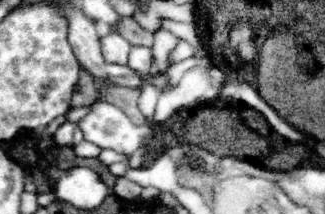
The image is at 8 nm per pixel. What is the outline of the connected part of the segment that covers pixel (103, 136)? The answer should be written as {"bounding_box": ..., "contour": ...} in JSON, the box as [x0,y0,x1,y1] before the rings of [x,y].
{"bounding_box":[79,102,149,156],"contour":[[[97,102],[93,110],[79,122],[79,128],[87,142],[99,146],[101,150],[115,150],[119,154],[131,156],[149,134],[143,134],[143,124],[133,124],[127,114],[107,102]]]}

